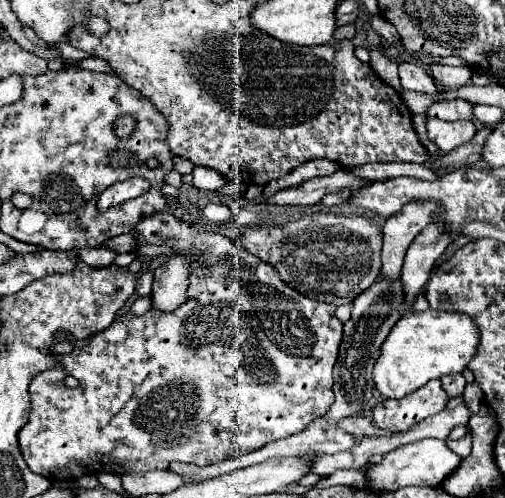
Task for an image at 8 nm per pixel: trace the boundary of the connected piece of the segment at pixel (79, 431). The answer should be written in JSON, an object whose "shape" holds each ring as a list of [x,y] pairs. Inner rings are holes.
{"shape":[[[157,212],[151,216],[145,216],[137,222],[137,226],[131,230],[137,244],[133,252],[141,260],[155,260],[159,256],[189,256],[191,260],[191,274],[189,274],[189,290],[187,290],[187,302],[177,310],[169,313],[157,312],[150,309],[143,316],[133,316],[127,312],[119,320],[101,332],[95,334],[85,348],[75,348],[69,356],[59,356],[61,368],[53,368],[47,372],[41,372],[35,376],[29,384],[31,394],[31,416],[25,428],[19,432],[19,446],[25,456],[27,466],[35,472],[45,476],[47,480],[71,480],[81,478],[85,474],[97,474],[97,472],[113,472],[113,474],[133,474],[133,472],[147,472],[147,470],[165,470],[171,462],[189,462],[197,466],[209,466],[215,462],[221,462],[225,458],[241,456],[253,450],[259,450],[267,442],[287,438],[291,434],[303,432],[313,420],[325,416],[333,404],[333,366],[339,356],[339,344],[343,338],[343,324],[335,316],[335,304],[317,302],[313,298],[303,296],[301,292],[285,286],[285,282],[277,276],[277,270],[271,264],[263,264],[263,260],[257,260],[251,252],[245,252],[239,248],[231,238],[199,230],[189,222],[183,222],[167,212]],[[71,374],[79,380],[79,386],[67,388],[63,384],[65,376]]]}

